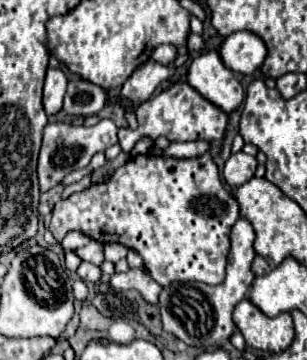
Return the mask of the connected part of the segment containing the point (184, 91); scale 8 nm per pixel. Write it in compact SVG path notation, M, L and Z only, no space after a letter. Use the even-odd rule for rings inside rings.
M176 82L174 86L152 96L148 102L138 106L136 116L138 116L138 128L136 130L130 130L128 127L121 128L121 134L125 133L125 139L130 139L120 140L120 148L126 154L130 154L134 144L146 136L150 136L152 140L156 140L158 136L166 136L170 142L222 140L224 130L226 130L226 122L228 122L228 114L222 112L212 102L208 102L206 98L202 98L188 82ZM131 132L132 134L130 134Z

